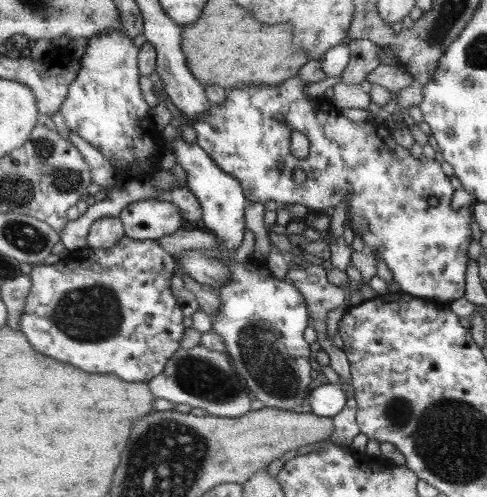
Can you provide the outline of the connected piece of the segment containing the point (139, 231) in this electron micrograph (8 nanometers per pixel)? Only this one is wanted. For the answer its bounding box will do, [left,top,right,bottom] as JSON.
[117,200,187,240]

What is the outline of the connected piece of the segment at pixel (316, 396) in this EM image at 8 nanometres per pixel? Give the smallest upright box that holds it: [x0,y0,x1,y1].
[307,381,347,418]

